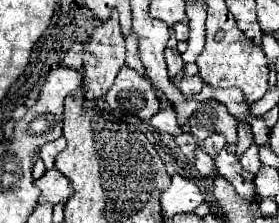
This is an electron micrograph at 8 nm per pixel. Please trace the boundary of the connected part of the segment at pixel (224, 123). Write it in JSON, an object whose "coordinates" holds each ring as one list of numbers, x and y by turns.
{"coordinates":[[216,99,202,101,188,119,188,129,198,143,202,143,212,133,222,133,228,143,236,143,236,125,238,121]]}

